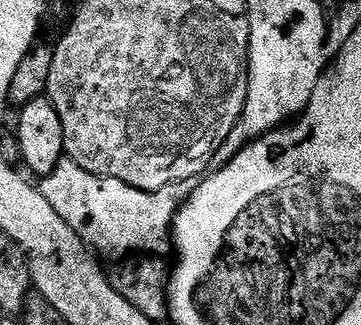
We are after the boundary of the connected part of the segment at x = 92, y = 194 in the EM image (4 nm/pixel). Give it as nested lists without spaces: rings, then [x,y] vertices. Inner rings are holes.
[[[63,158],[49,175],[42,177],[41,191],[49,206],[53,206],[96,253],[159,254],[166,244],[168,247],[175,216],[186,204],[193,188],[184,182],[161,186],[156,192],[137,190],[117,178],[98,176]]]

